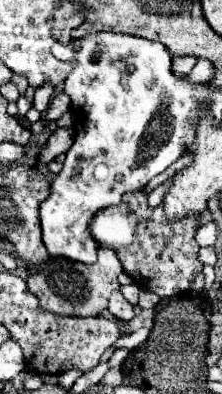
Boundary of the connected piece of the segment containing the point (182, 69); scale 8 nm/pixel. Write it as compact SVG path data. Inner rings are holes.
M178 56L172 62L172 72L178 76L184 76L194 68L194 64L196 64L196 60L192 56Z

